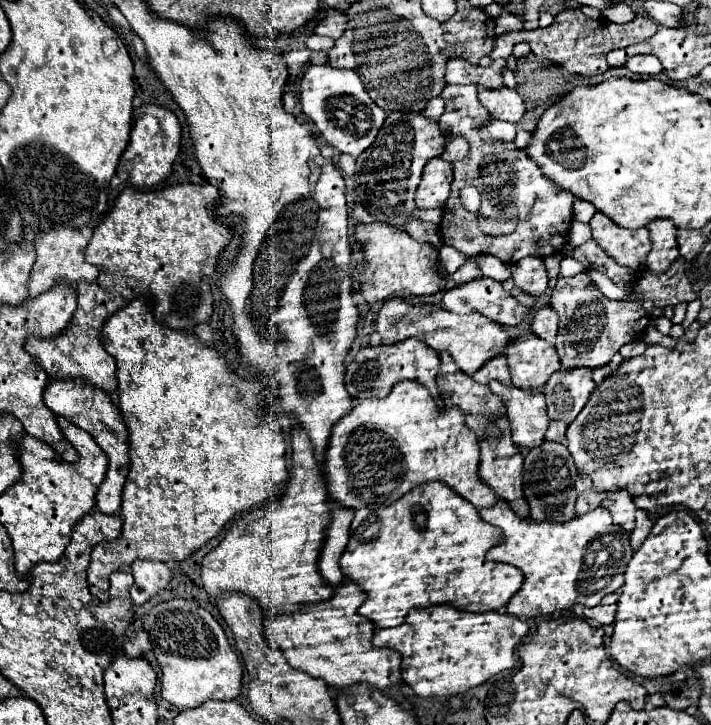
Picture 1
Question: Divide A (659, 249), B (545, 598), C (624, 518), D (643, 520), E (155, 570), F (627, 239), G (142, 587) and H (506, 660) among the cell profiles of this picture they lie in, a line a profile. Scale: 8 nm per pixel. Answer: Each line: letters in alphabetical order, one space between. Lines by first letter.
A
B
C
D
E G
F
H

